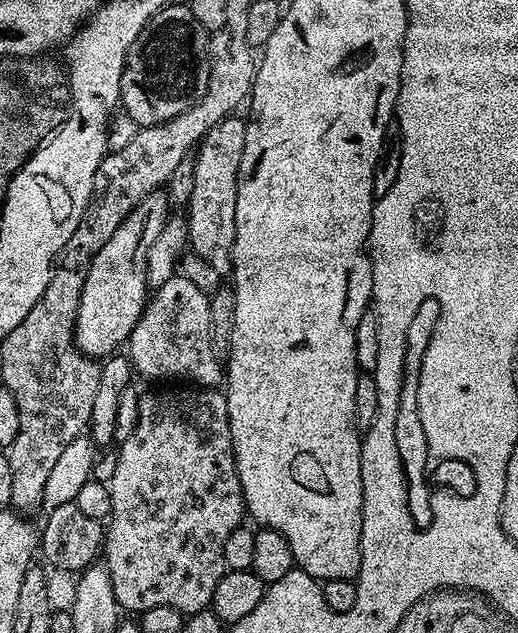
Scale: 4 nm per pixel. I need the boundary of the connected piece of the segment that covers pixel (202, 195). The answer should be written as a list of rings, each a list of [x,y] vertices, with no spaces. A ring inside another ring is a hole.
[[[240,116],[223,118],[200,141],[194,157],[194,192],[186,207],[188,240],[191,253],[202,256],[214,272],[222,276],[231,275],[232,249],[236,225],[234,208],[238,204],[238,172],[242,164],[242,148],[246,148],[247,121]]]

